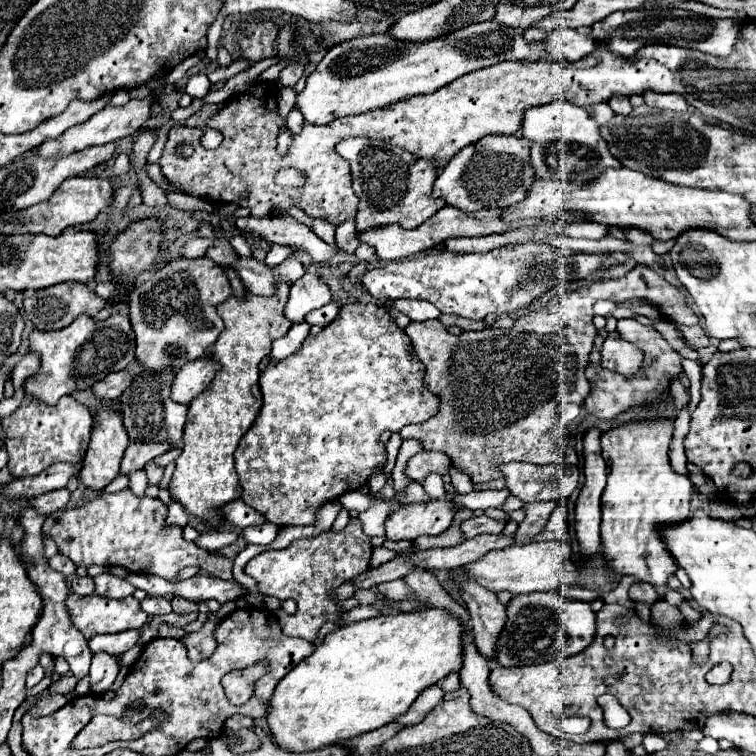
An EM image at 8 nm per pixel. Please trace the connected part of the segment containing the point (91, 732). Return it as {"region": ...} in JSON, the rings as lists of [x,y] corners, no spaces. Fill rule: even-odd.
{"region":[[[154,710],[146,720],[138,724],[124,722],[116,716],[94,716],[74,738],[74,748],[94,748],[102,746],[112,740],[138,740],[140,736],[154,730],[154,726],[160,726],[164,722],[166,714],[162,710]]]}

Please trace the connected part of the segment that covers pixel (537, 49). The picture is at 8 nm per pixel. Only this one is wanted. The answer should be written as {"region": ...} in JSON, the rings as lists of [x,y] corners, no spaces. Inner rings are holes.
{"region":[[[496,22],[466,26],[448,34],[448,38],[422,42],[422,46],[402,46],[402,42],[386,38],[386,34],[360,36],[328,50],[318,68],[308,76],[306,88],[296,96],[294,108],[302,112],[308,124],[328,124],[342,116],[364,114],[412,96],[432,94],[464,74],[510,60],[538,62],[552,60],[552,56],[546,42],[528,42],[518,30],[498,26]]]}

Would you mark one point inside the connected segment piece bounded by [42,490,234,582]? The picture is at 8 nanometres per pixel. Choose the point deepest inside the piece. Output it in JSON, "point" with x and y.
{"point":[117,529]}

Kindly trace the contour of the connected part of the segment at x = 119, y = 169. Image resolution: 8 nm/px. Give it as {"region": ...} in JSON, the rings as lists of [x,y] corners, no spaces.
{"region":[[[119,154],[115,160],[114,164],[114,176],[121,176],[132,168],[132,163],[129,159],[128,154]]]}

